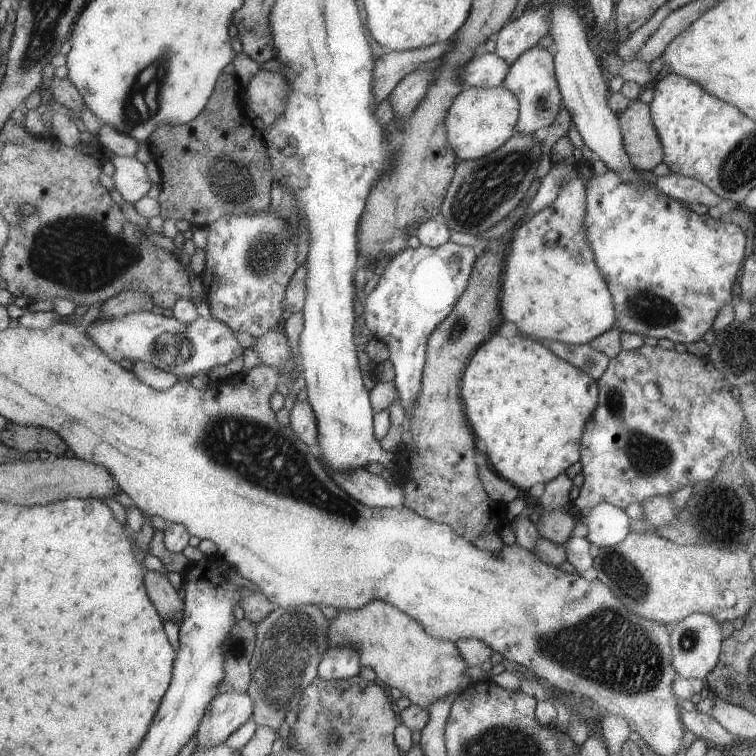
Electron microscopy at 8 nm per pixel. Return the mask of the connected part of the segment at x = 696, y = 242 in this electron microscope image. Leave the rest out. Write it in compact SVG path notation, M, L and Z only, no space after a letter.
M613 170L607 171L605 174L596 174L588 182L588 212L584 222L584 233L591 244L591 249L595 254L595 262L606 278L607 285L611 289L611 294L615 301L616 318L615 326L621 332L633 332L642 336L652 336L654 338L668 338L672 342L682 342L682 344L692 344L703 340L704 334L712 328L712 322L716 318L716 314L728 302L732 302L732 286L736 282L736 268L740 272L740 264L742 258L746 256L746 234L742 232L742 228L735 223L725 223L721 219L715 219L708 213L698 215L693 212L686 204L679 200L670 198L664 193L656 192L654 188L650 188L644 182L625 183L619 174Z

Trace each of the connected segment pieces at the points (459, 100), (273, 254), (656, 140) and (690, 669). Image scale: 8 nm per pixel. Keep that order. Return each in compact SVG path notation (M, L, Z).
M503 84L497 87L468 87L458 94L448 110L445 126L449 147L458 161L479 159L500 148L514 136L518 120L518 98Z
M270 206L268 211L256 211L239 215L226 215L206 226L208 235L205 247L206 266L200 274L204 286L205 300L211 316L225 322L233 331L248 332L259 337L274 328L284 310L288 282L296 270L296 241L291 226L277 215Z
M632 101L620 115L625 151L639 173L650 176L655 166L664 162L664 146L651 118L651 106Z
M692 613L678 622L672 630L672 652L676 662L673 666L684 678L705 680L708 673L716 666L721 653L722 627L718 621L706 613Z

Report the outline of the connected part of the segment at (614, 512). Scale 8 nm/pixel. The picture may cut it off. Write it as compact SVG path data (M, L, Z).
M609 502L594 505L582 520L588 526L587 539L598 547L614 546L631 531L625 510Z

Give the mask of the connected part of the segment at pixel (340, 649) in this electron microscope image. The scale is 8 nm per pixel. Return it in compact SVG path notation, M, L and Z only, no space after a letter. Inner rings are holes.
M332 645L319 662L318 676L324 680L347 679L360 672L359 652L350 645Z

